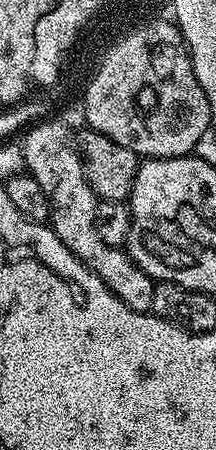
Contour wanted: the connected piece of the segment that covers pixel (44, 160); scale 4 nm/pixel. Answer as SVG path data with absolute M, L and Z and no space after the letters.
M45 121L34 124L21 136L22 152L26 161L25 170L36 177L40 189L48 197L50 217L48 225L64 241L64 245L84 264L89 271L96 273L104 285L128 309L152 312L152 293L155 280L151 279L140 265L131 261L130 256L120 247L104 245L100 233L96 233L96 209L100 202L94 194L92 185L88 185L86 171L82 168L82 156L76 146L75 136L62 123Z

